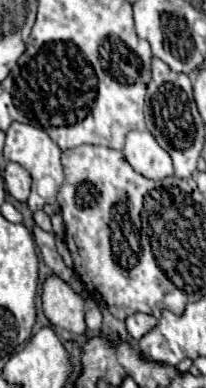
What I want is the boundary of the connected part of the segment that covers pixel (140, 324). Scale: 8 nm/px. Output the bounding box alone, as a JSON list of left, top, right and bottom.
[127,313,157,341]

